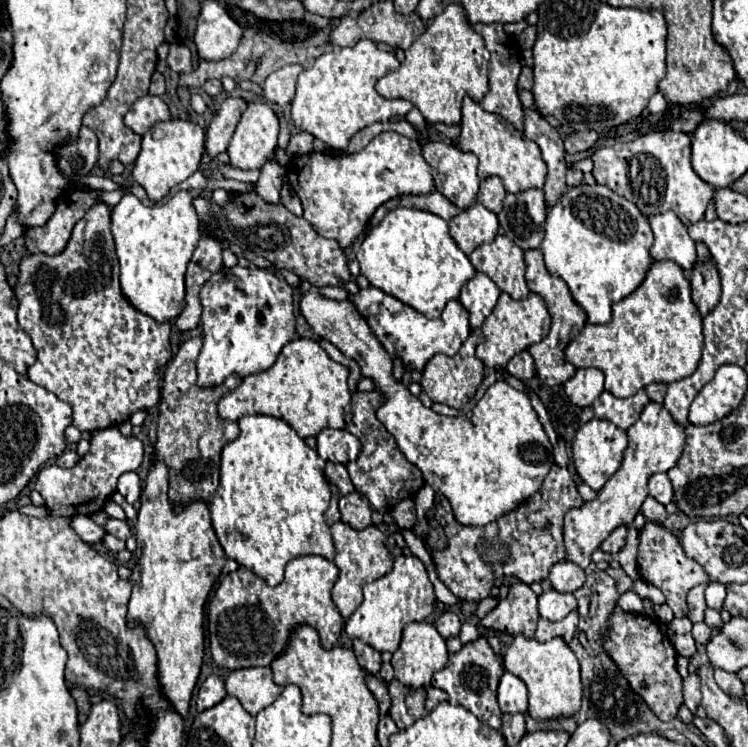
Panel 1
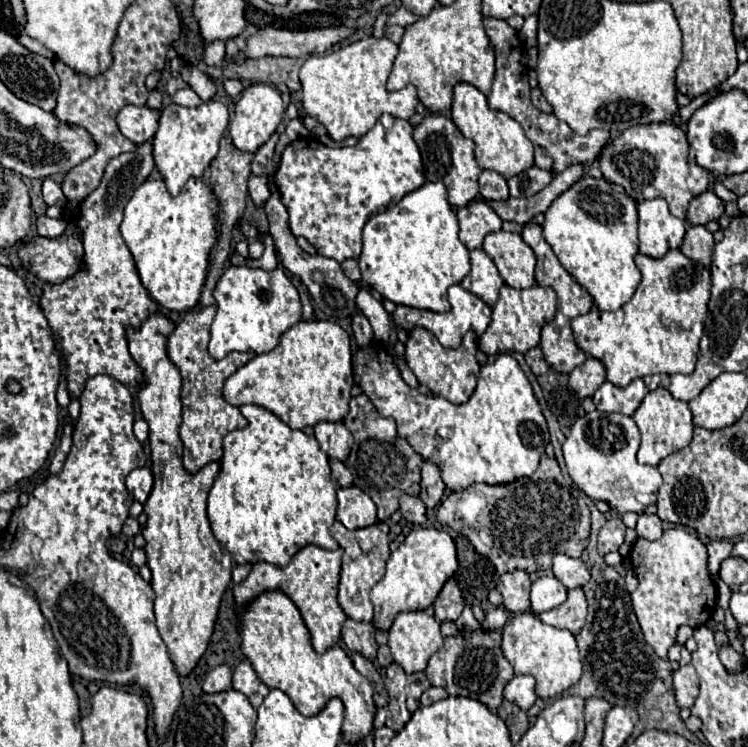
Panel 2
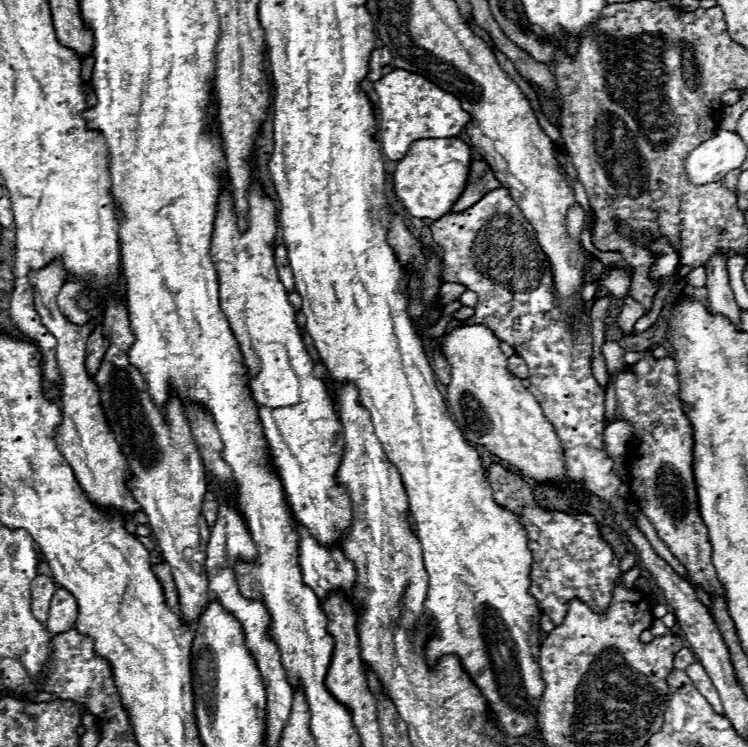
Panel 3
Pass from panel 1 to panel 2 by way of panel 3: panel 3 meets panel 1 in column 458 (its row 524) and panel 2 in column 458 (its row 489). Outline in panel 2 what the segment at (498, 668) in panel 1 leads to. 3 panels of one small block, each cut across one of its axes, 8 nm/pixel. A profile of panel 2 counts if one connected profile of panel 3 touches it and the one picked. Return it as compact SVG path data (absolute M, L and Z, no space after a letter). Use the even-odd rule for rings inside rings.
M460 630L458 634L444 638L444 646L430 656L426 666L426 678L432 686L444 688L450 696L476 698L492 712L496 712L502 702L504 686L514 678L514 668L500 650L500 632L488 632L488 638L478 642L472 640L472 632Z

